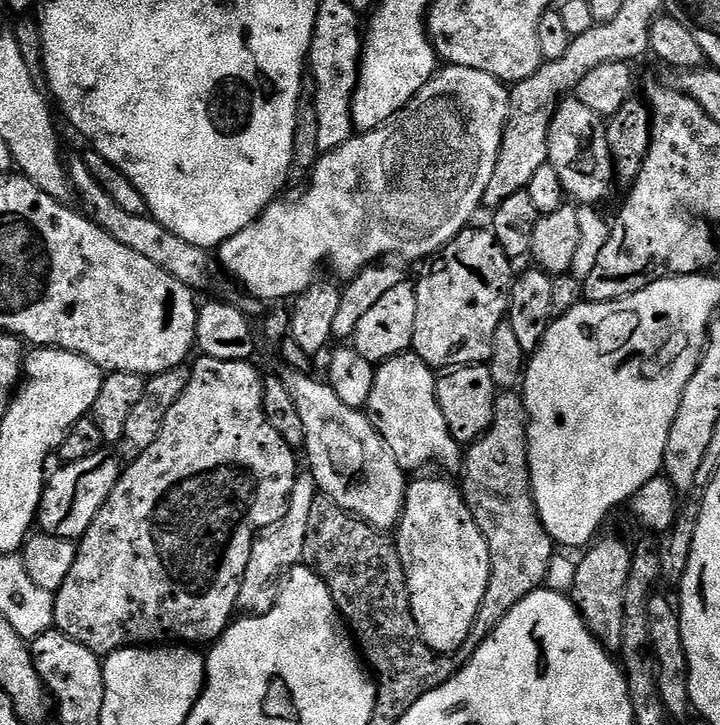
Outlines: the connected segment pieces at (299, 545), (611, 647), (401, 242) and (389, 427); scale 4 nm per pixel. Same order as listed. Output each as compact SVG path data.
M297 475L294 482L294 490L288 499L288 509L286 514L282 514L282 518L278 522L274 522L274 526L266 526L256 536L256 541L252 544L250 550L250 562L246 562L246 574L242 578L242 586L238 594L238 605L248 614L256 614L261 610L267 609L270 604L270 596L268 600L268 587L275 582L276 579L283 577L289 570L297 567L301 563L304 555L304 542L306 538L306 530L308 529L308 515L318 499L316 483L312 480L311 475Z
M608 536L605 540L597 539L581 556L584 557L576 564L570 599L584 620L585 627L601 647L609 653L619 653L624 625L624 591L632 565L632 552L622 541Z
M449 64L441 67L436 75L418 90L418 94L411 102L402 109L397 116L393 116L383 128L376 128L372 132L353 135L351 140L346 141L342 146L338 146L333 152L323 153L317 159L316 166L312 170L312 175L307 181L304 193L300 196L297 204L280 204L273 202L264 209L264 213L250 226L246 226L238 234L234 234L218 249L220 260L224 263L224 268L237 280L239 287L249 296L256 297L261 302L267 300L280 300L276 302L288 302L305 292L307 288L317 279L316 271L320 268L323 260L328 260L328 264L343 278L357 276L362 269L367 268L385 258L396 258L401 256L404 260L420 260L423 256L435 257L443 250L454 237L473 223L472 215L484 203L484 191L489 185L490 178L502 146L504 124L507 122L509 89L499 80L495 80L490 74L480 70L470 70L466 66Z
M415 354L395 356L376 368L374 390L370 390L366 415L372 428L384 439L394 462L412 474L419 464L445 464L459 469L462 445L450 434L436 397L438 376Z

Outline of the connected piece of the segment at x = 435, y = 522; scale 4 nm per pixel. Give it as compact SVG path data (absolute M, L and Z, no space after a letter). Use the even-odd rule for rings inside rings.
M424 476L413 484L411 481L404 489L404 509L394 529L394 547L404 571L403 585L408 589L408 606L419 639L437 654L457 652L470 634L470 626L490 582L490 550L466 506L461 489L448 480L435 480L432 476Z

